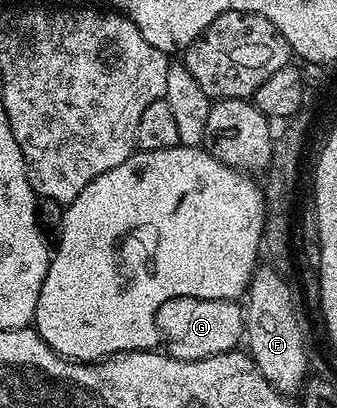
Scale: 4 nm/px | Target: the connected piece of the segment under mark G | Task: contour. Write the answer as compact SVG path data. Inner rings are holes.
M180 299L166 301L155 312L155 326L159 329L167 356L182 361L209 359L213 355L230 353L245 337L245 309L238 300Z

